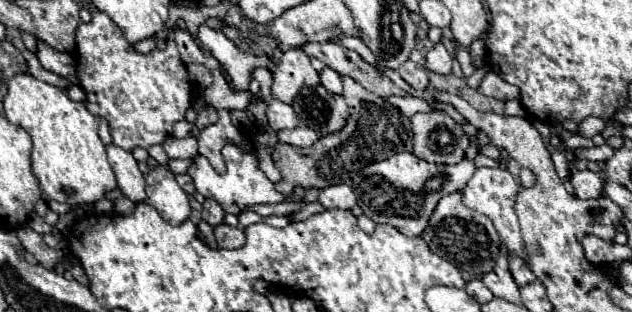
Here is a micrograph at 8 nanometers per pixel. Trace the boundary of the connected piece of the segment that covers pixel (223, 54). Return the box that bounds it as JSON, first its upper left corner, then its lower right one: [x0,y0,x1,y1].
[199,26,273,92]

